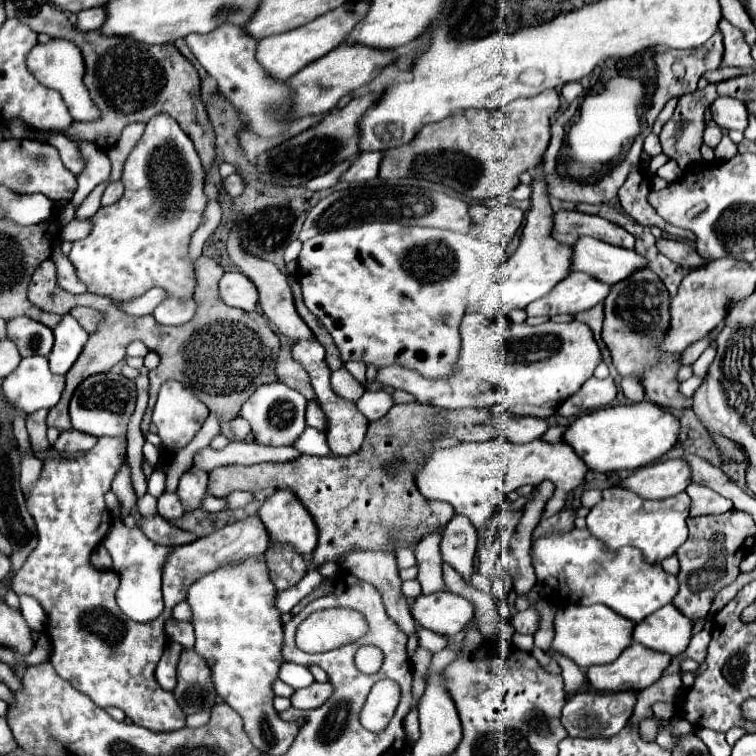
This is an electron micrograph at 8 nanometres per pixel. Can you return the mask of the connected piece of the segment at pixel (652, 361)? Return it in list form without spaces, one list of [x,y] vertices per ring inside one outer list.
[[[640,270],[640,274],[632,274],[624,282],[612,286],[608,298],[604,300],[604,324],[602,324],[602,340],[612,354],[612,364],[620,372],[622,378],[626,376],[640,376],[644,386],[646,398],[664,408],[692,408],[692,398],[686,398],[680,392],[680,382],[676,382],[676,374],[680,368],[680,354],[662,352],[660,344],[664,342],[670,326],[670,296],[662,280],[652,270]]]

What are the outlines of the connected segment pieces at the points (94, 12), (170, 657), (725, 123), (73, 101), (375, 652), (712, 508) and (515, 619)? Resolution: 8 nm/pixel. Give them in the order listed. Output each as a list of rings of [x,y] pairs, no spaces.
[[[96,6],[96,8],[88,8],[78,12],[78,30],[96,30],[102,28],[102,24],[106,22],[106,8],[104,6]]]
[[[168,642],[166,650],[158,662],[156,668],[156,680],[160,682],[160,686],[164,690],[174,690],[176,686],[176,666],[178,666],[178,658],[180,658],[182,646],[176,642]]]
[[[720,96],[720,98],[714,100],[710,110],[712,110],[714,122],[722,130],[740,130],[740,132],[744,132],[746,126],[748,126],[748,110],[746,110],[744,102],[736,100],[736,98]]]
[[[52,38],[46,44],[38,44],[34,46],[28,56],[26,56],[26,66],[30,70],[30,74],[46,88],[54,88],[56,92],[60,92],[62,100],[66,102],[70,114],[74,120],[96,120],[100,118],[100,110],[98,106],[92,102],[88,88],[84,86],[82,78],[84,78],[84,60],[80,50],[70,42],[70,40],[62,40],[62,38]]]
[[[368,645],[358,648],[356,652],[356,668],[364,674],[374,674],[380,670],[382,666],[382,650],[376,648],[376,646]]]
[[[702,484],[688,486],[688,496],[692,498],[690,516],[706,516],[706,514],[724,514],[730,506],[730,499],[724,498]]]
[[[528,608],[524,612],[516,612],[512,616],[510,624],[512,624],[514,632],[518,632],[518,634],[532,634],[538,628],[538,614],[532,608]]]

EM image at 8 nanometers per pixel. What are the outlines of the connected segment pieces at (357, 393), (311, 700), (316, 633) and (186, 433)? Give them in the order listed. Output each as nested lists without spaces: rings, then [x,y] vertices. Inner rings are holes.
[[[344,368],[332,372],[332,388],[336,394],[340,394],[340,398],[346,398],[352,402],[356,402],[364,394],[362,384],[356,382],[356,378],[352,378],[352,374],[348,374],[348,370]]]
[[[314,682],[314,684],[308,686],[308,688],[296,690],[290,700],[292,700],[292,706],[294,706],[294,708],[308,710],[308,708],[320,708],[330,696],[332,696],[332,686],[330,686],[328,682],[326,682],[326,684]]]
[[[332,608],[310,614],[298,626],[296,644],[300,650],[326,652],[334,646],[344,646],[362,638],[367,631],[368,624],[359,612],[347,608]]]
[[[164,382],[162,384],[162,388],[158,392],[158,402],[154,406],[152,422],[158,428],[158,436],[162,440],[164,452],[168,456],[176,454],[180,448],[184,448],[196,436],[196,432],[202,428],[202,422],[204,422],[204,410],[208,410],[206,404],[202,400],[198,400],[182,384],[178,384],[178,382]]]

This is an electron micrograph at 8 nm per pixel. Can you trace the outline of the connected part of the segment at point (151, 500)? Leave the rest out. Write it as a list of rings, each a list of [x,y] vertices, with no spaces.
[[[144,494],[142,498],[138,498],[138,512],[140,512],[142,516],[156,514],[156,498],[150,496],[150,494]]]

